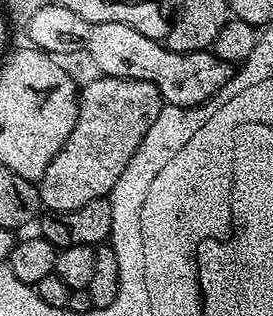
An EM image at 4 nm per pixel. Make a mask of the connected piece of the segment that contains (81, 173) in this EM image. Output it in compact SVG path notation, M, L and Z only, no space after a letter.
M97 77L97 81L79 90L76 121L70 135L38 182L41 206L53 213L74 211L94 203L94 199L108 197L162 108L162 98L154 83L129 77Z

